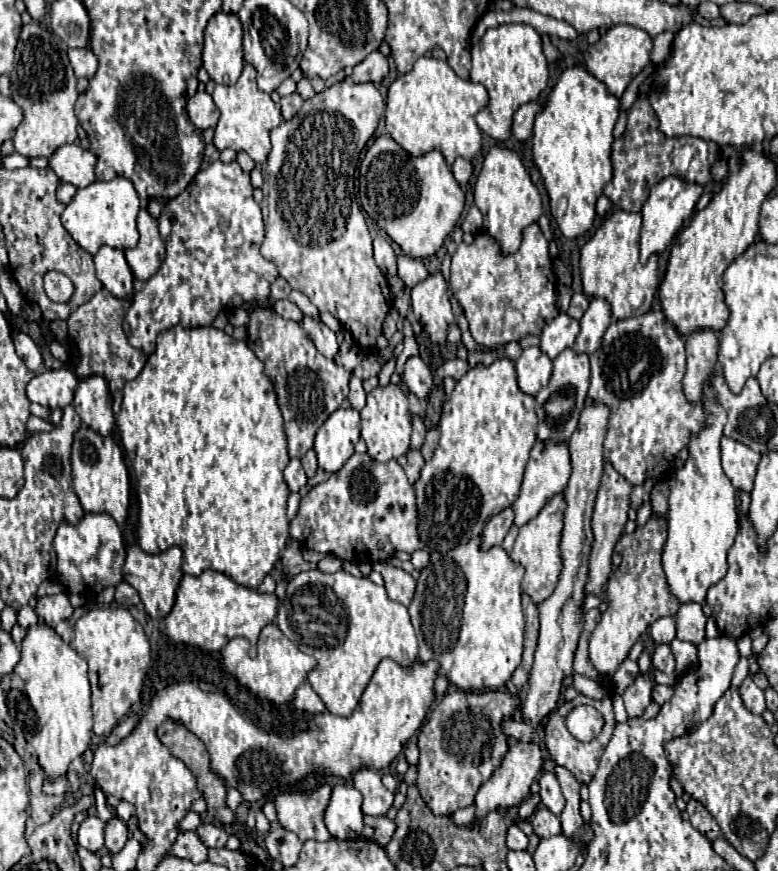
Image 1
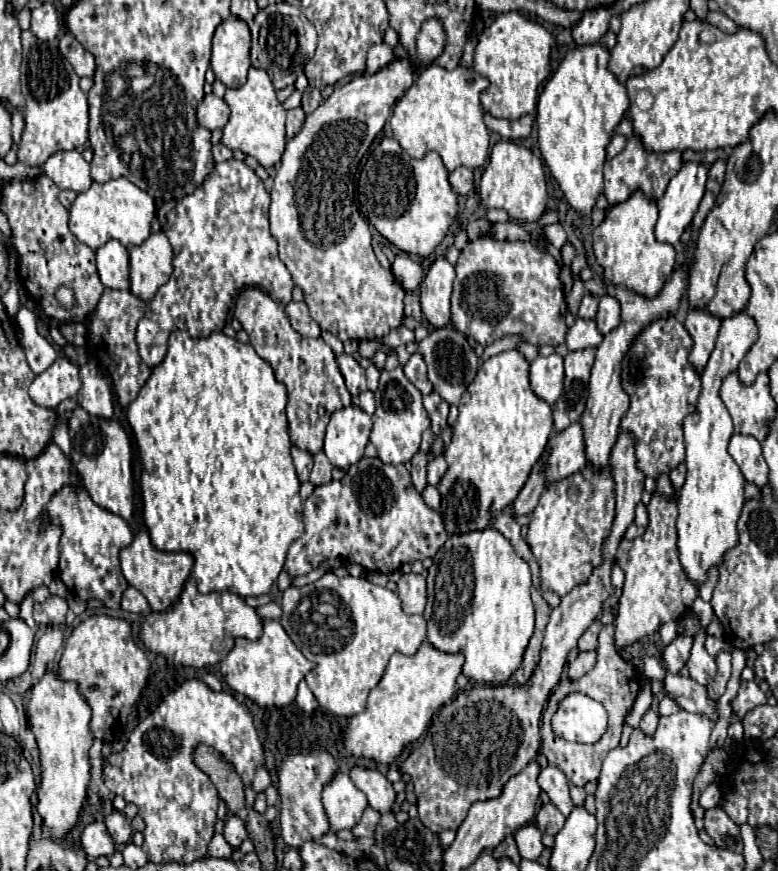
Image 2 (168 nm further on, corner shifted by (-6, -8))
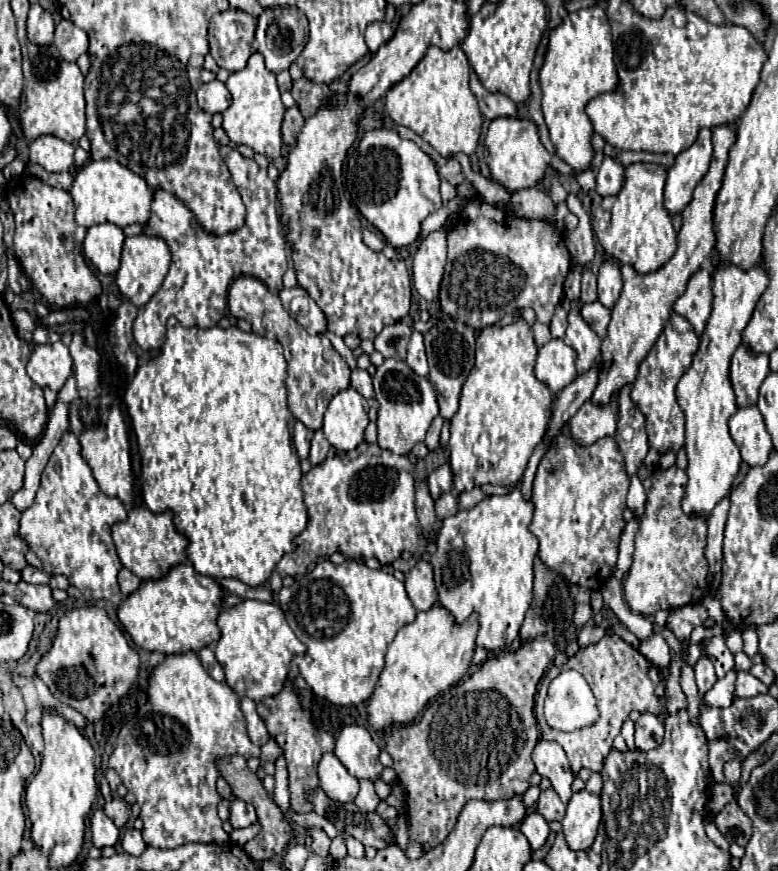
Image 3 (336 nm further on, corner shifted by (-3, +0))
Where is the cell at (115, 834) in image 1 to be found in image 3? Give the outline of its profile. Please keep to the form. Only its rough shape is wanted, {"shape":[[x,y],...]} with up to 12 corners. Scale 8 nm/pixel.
{"shape":[[123,798],[105,804],[105,814],[123,828],[129,820],[129,806]]}

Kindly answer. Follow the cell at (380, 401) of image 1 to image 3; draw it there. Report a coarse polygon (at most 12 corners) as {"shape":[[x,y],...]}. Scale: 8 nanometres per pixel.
{"shape":[[403,360],[373,376],[377,444],[409,454],[439,414],[433,384]]}

